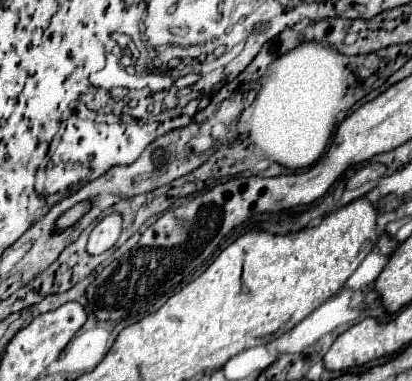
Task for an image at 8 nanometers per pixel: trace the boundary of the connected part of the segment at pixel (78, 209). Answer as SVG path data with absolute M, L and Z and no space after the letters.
M81 201L81 203L73 205L71 209L67 209L67 211L55 221L53 233L61 233L61 231L65 231L67 227L75 225L75 223L77 223L85 213L89 213L89 211L91 211L91 201Z

